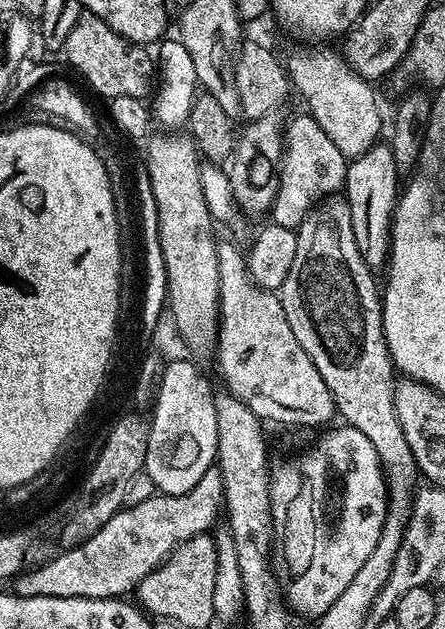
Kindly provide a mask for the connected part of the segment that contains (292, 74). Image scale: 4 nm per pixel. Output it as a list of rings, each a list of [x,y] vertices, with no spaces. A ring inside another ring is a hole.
[[[303,45],[307,47],[299,47],[292,53],[288,59],[285,59],[285,70],[290,86],[299,90],[301,98],[307,102],[306,110],[317,121],[317,125],[321,125],[321,129],[325,129],[329,141],[333,141],[333,145],[337,145],[337,149],[341,149],[341,153],[348,161],[361,157],[361,153],[365,153],[373,146],[374,143],[380,142],[381,135],[379,130],[384,130],[385,119],[379,116],[379,103],[375,100],[375,91],[370,82],[362,79],[343,58],[338,50],[335,51],[331,45]]]

